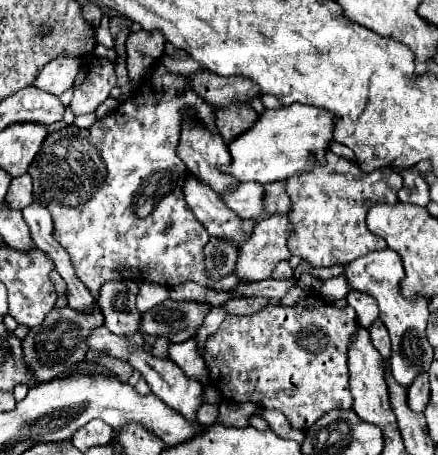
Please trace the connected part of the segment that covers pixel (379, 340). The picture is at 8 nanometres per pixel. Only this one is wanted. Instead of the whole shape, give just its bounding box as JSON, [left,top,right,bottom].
[369,320,391,360]

